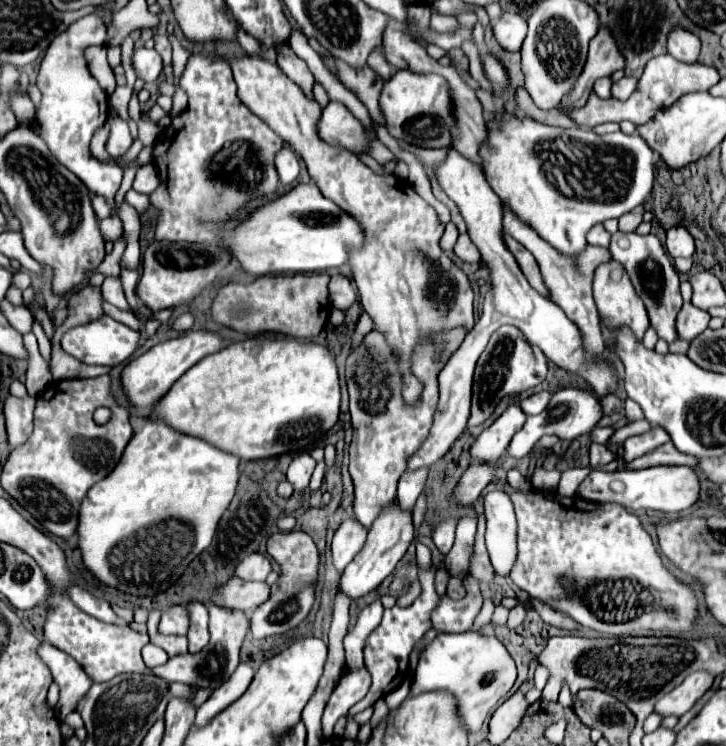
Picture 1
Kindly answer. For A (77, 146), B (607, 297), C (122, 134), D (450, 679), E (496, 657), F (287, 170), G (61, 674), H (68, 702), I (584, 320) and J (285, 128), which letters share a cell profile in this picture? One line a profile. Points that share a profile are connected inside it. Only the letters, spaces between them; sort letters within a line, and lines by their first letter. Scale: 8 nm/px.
A
B
C
D E
F
G H
I
J

